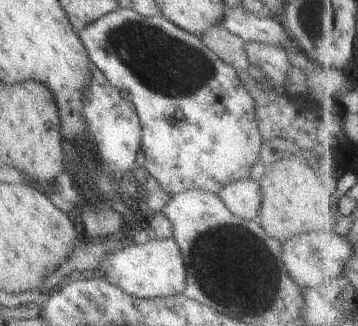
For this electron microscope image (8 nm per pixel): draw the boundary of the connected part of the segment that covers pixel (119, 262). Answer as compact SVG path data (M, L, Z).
M172 238L163 240L149 240L144 245L124 243L124 249L104 255L99 271L104 272L107 282L110 282L119 290L125 291L128 295L137 298L163 298L180 294L185 288L186 270L184 260L179 247Z

